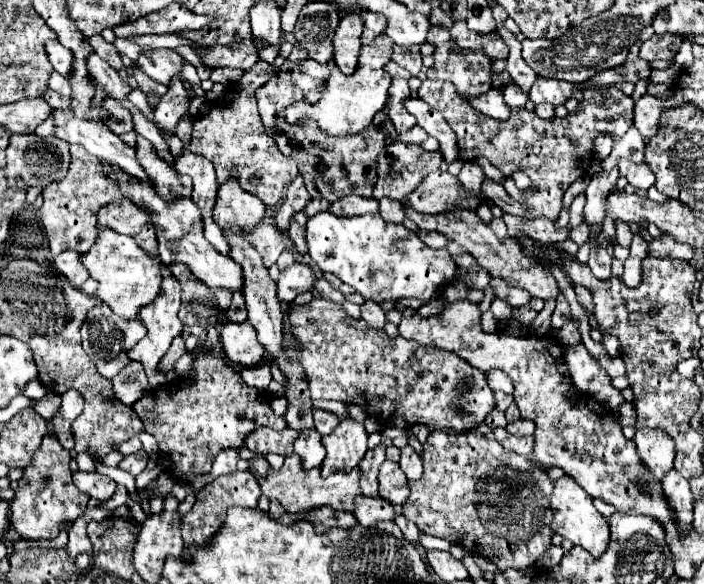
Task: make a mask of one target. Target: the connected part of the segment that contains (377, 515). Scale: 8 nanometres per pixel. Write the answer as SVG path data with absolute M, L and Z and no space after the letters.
M365 495L355 497L353 515L363 527L373 527L373 523L377 521L389 521L395 517L391 503L375 497L365 497Z

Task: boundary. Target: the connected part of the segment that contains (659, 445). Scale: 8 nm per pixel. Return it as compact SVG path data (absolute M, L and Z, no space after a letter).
M639 429L633 437L633 443L637 445L637 455L641 463L649 473L653 473L657 481L661 481L673 469L673 439L669 439L669 435L665 435L663 431Z

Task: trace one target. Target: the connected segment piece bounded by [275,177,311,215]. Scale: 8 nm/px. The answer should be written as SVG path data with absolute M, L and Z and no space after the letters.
M297 177L289 187L287 187L287 193L283 197L283 205L279 205L277 213L275 215L293 215L297 211L303 211L303 207L311 201L311 195L307 193L305 185L303 185L303 179Z

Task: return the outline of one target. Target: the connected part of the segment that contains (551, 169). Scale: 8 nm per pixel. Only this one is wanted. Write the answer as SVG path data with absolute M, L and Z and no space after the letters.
M425 79L417 93L425 103L429 103L429 107L439 111L449 127L457 133L459 145L463 147L459 149L463 161L471 161L471 157L487 157L489 163L501 169L505 175L511 175L519 169L531 177L531 183L539 187L539 193L523 197L529 219L545 215L555 221L561 211L563 193L577 177L587 171L593 159L595 137L599 133L607 133L613 139L621 137L633 123L633 99L613 87L605 87L601 91L585 91L577 115L569 115L567 119L557 117L551 121L539 119L527 109L513 109L507 121L491 119L461 99L453 91L451 83L437 79Z

